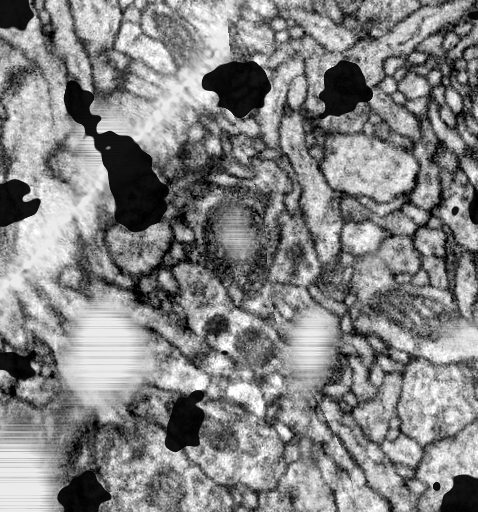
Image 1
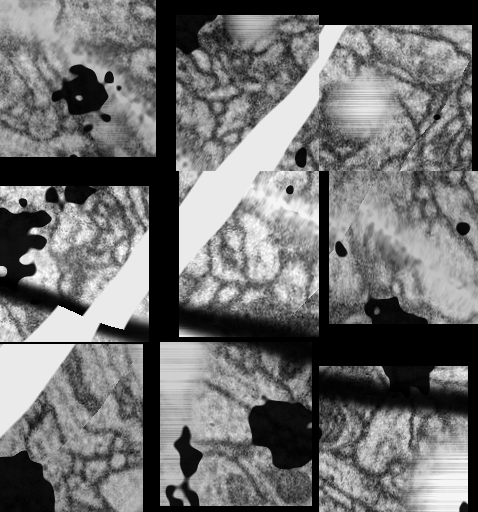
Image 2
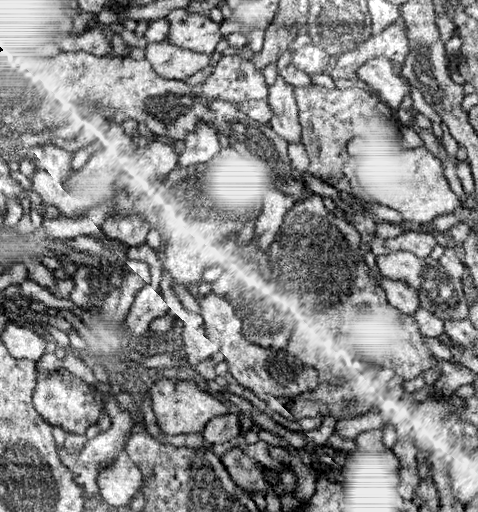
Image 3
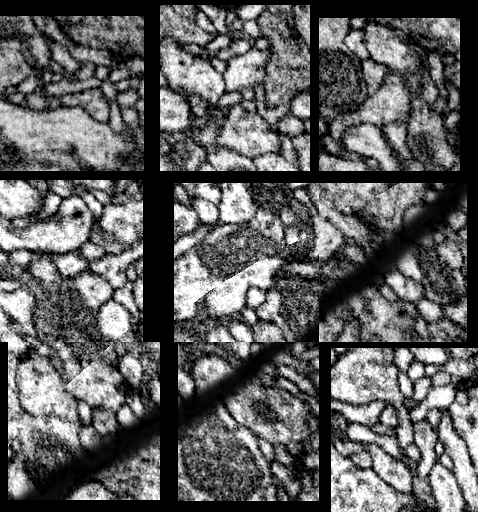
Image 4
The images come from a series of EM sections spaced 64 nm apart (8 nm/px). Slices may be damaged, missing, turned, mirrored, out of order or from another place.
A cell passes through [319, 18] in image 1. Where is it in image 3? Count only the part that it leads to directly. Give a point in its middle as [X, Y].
[379, 73]

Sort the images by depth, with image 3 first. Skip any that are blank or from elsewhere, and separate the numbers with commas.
3, 4, 2, 1

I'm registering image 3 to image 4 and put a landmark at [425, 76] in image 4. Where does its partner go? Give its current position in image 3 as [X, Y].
[431, 11]

